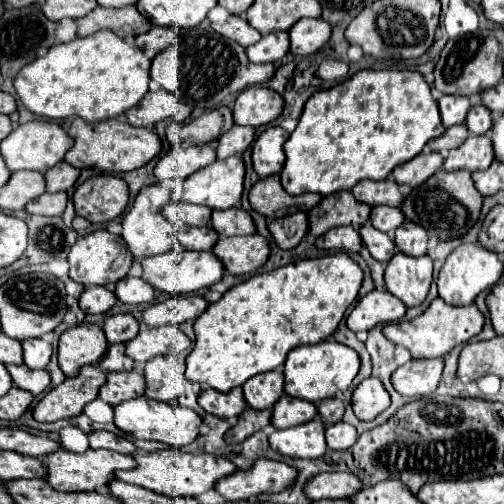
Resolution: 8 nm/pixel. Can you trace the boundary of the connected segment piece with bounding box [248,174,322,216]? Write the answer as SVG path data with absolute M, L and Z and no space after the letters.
M272 174L272 176L266 176L266 178L258 180L250 188L248 200L250 200L252 210L260 212L262 216L272 216L276 210L292 208L292 206L306 212L308 208L314 208L322 200L322 196L316 196L316 194L290 196L288 192L284 192L284 188L280 184L280 176Z

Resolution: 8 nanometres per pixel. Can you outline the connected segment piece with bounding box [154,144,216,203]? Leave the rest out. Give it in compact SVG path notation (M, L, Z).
M200 144L188 148L172 148L154 166L154 176L162 182L168 180L168 192L173 202L180 202L183 196L183 182L196 170L216 160L214 144Z

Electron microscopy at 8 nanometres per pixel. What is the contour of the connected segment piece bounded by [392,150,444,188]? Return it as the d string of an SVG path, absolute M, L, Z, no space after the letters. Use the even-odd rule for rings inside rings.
M420 152L418 156L414 156L412 160L408 160L406 164L400 164L392 170L392 178L398 184L406 184L406 186L420 186L424 184L440 166L442 166L444 158L436 152Z

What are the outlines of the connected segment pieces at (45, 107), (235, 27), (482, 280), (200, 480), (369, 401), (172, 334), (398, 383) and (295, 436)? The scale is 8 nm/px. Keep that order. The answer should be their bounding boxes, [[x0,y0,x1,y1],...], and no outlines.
[[14,30,150,124],[212,16,262,48],[436,242,502,306],[116,448,238,498],[352,378,390,420],[126,324,190,364],[392,358,444,396],[270,420,326,458]]

